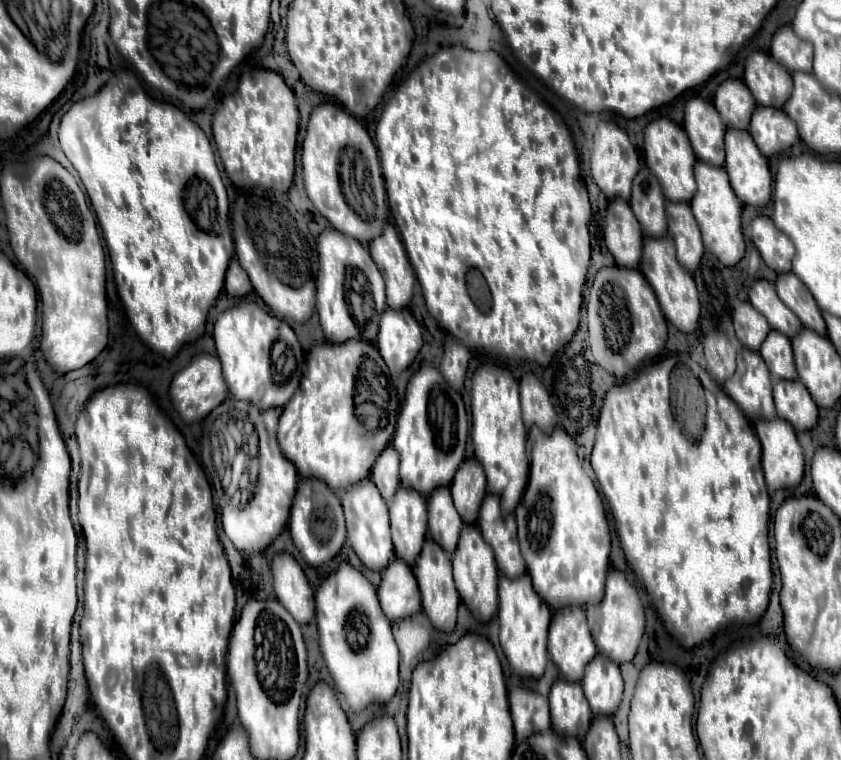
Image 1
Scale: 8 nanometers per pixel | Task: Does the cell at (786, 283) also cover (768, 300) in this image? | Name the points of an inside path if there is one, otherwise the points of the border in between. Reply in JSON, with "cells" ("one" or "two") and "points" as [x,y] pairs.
{"cells":"two","points":[[773,284],[773,286],[775,286],[775,290],[778,294],[778,297],[798,316],[798,319],[802,321],[803,326]]}

